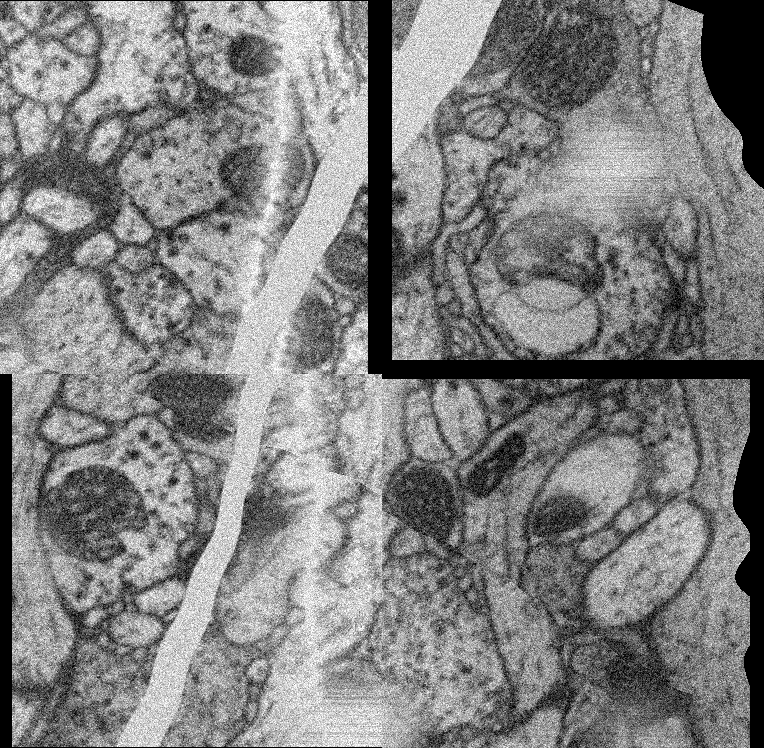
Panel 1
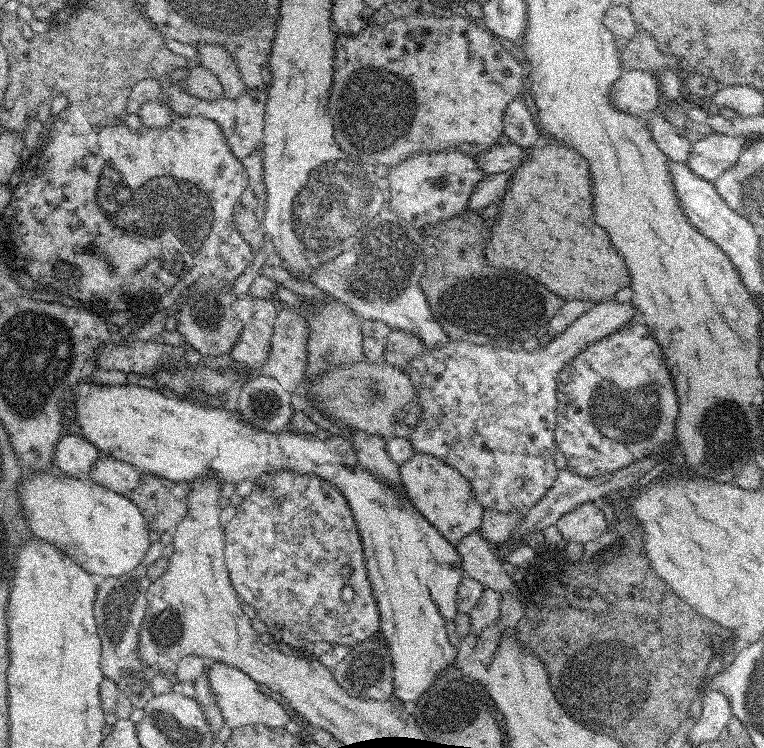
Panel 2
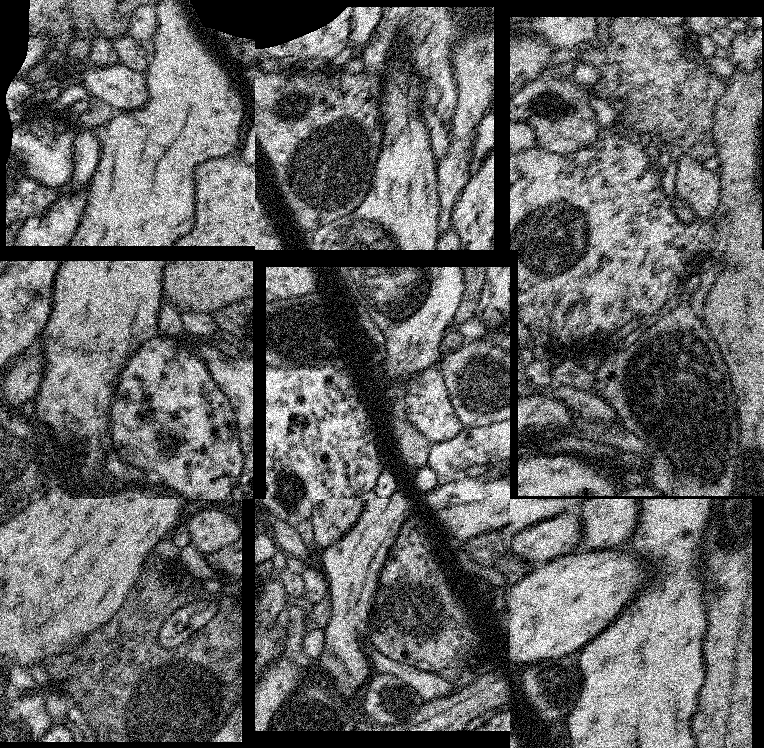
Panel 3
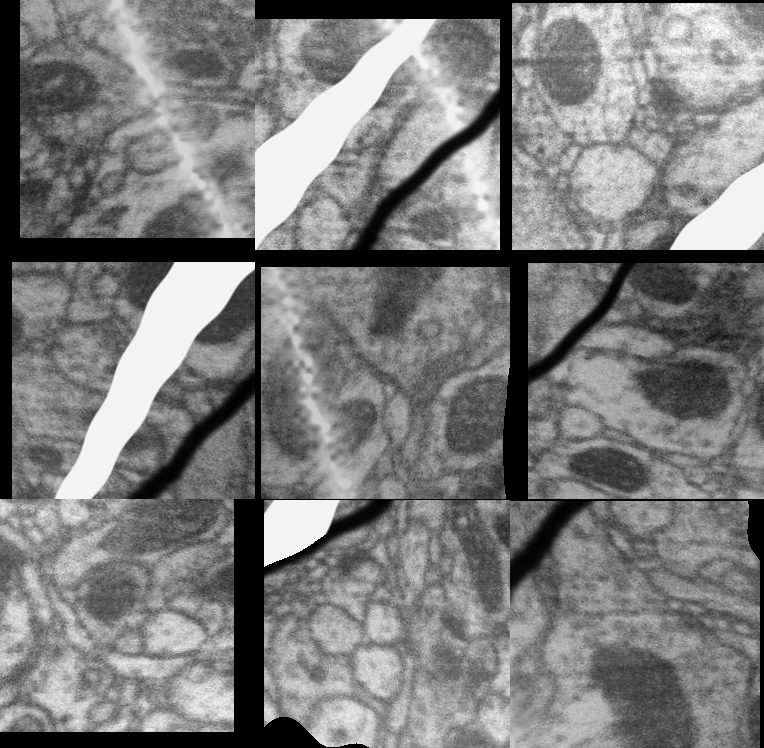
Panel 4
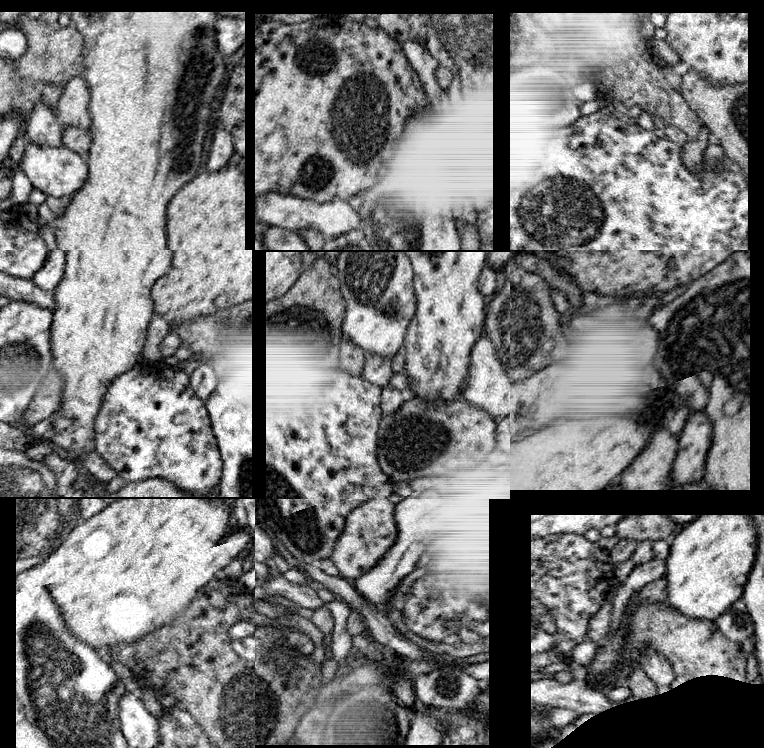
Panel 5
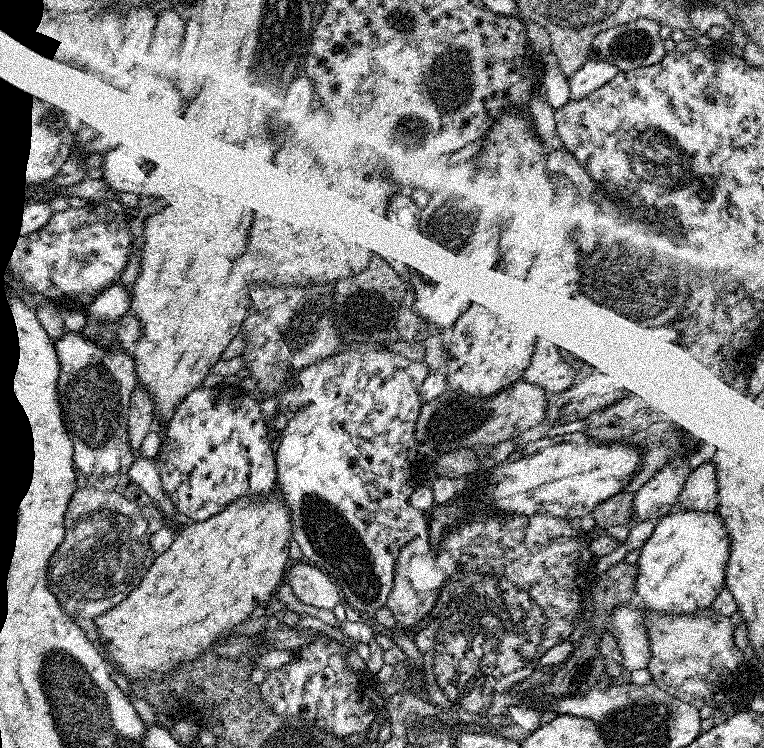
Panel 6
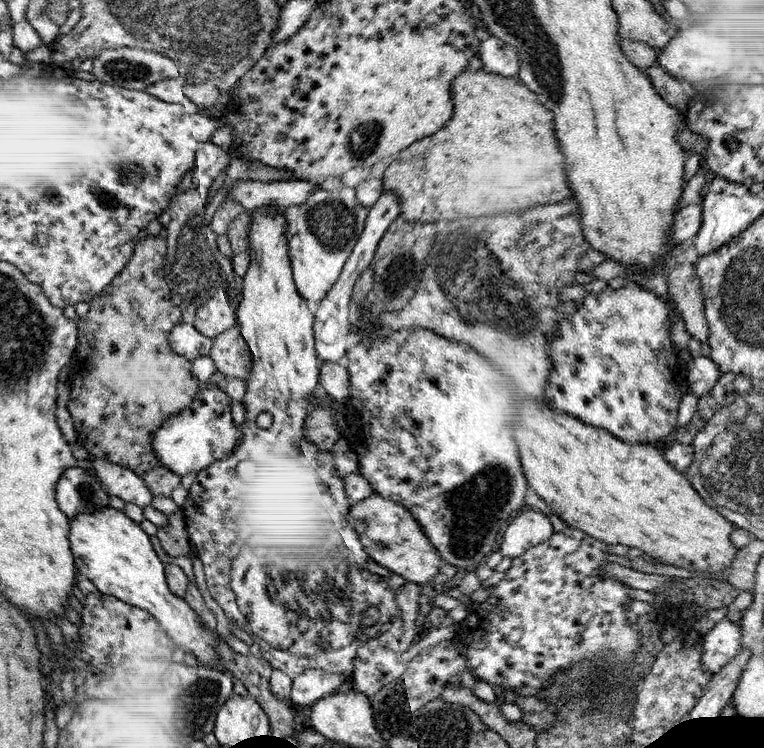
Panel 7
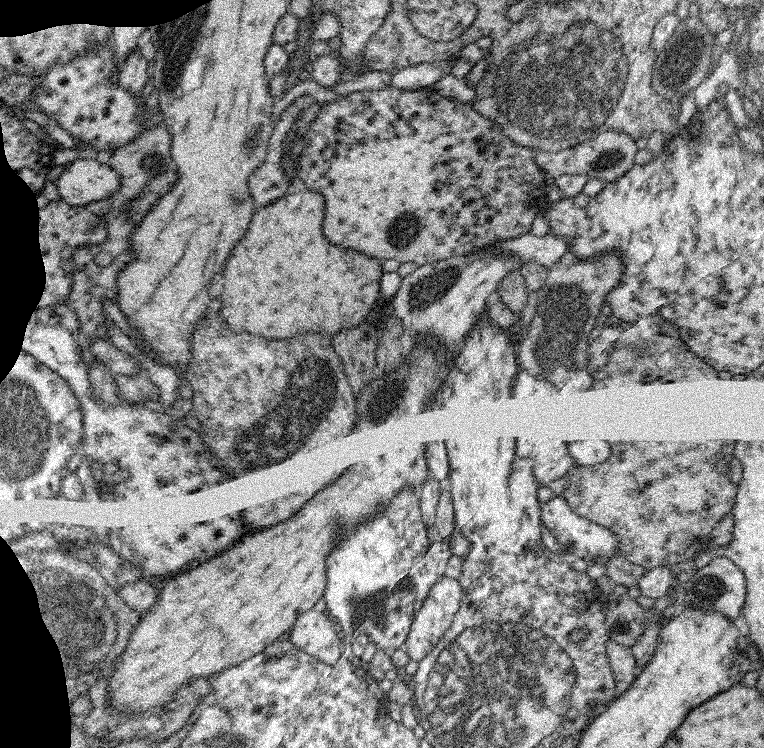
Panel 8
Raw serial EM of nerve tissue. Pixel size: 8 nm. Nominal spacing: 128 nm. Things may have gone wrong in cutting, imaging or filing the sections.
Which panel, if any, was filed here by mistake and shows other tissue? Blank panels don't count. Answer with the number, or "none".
4

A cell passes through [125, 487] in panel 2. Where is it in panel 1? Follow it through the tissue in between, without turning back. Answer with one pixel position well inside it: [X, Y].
[599, 545]

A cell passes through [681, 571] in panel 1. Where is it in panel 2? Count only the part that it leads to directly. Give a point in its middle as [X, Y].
[108, 537]

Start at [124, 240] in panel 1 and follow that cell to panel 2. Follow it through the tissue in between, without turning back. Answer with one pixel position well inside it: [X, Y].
[518, 126]

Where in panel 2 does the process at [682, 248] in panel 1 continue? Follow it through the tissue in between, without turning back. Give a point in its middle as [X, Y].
[2, 157]

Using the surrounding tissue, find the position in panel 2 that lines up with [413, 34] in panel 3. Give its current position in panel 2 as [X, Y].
[288, 7]

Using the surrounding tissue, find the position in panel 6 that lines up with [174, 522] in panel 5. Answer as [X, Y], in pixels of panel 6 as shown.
[230, 558]

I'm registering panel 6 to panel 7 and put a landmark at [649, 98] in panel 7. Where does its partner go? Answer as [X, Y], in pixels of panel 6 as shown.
[158, 175]

